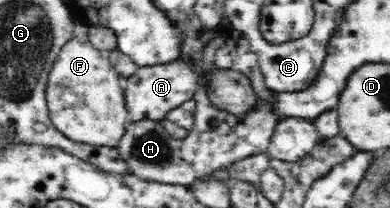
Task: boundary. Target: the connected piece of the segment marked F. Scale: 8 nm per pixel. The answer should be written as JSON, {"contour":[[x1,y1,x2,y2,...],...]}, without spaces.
{"contour":[[78,19,70,41,62,46,49,73,45,96,51,123,77,144,116,148,128,124,120,77,106,52,92,45,88,24]]}

